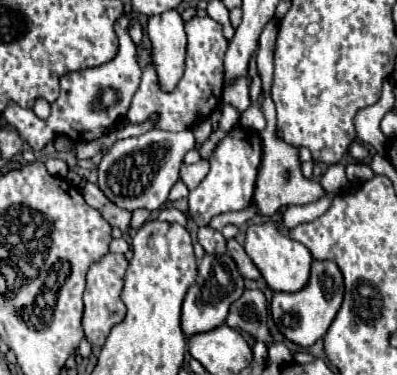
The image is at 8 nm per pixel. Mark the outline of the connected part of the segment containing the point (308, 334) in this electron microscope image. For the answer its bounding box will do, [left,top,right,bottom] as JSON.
[271,260,343,346]

